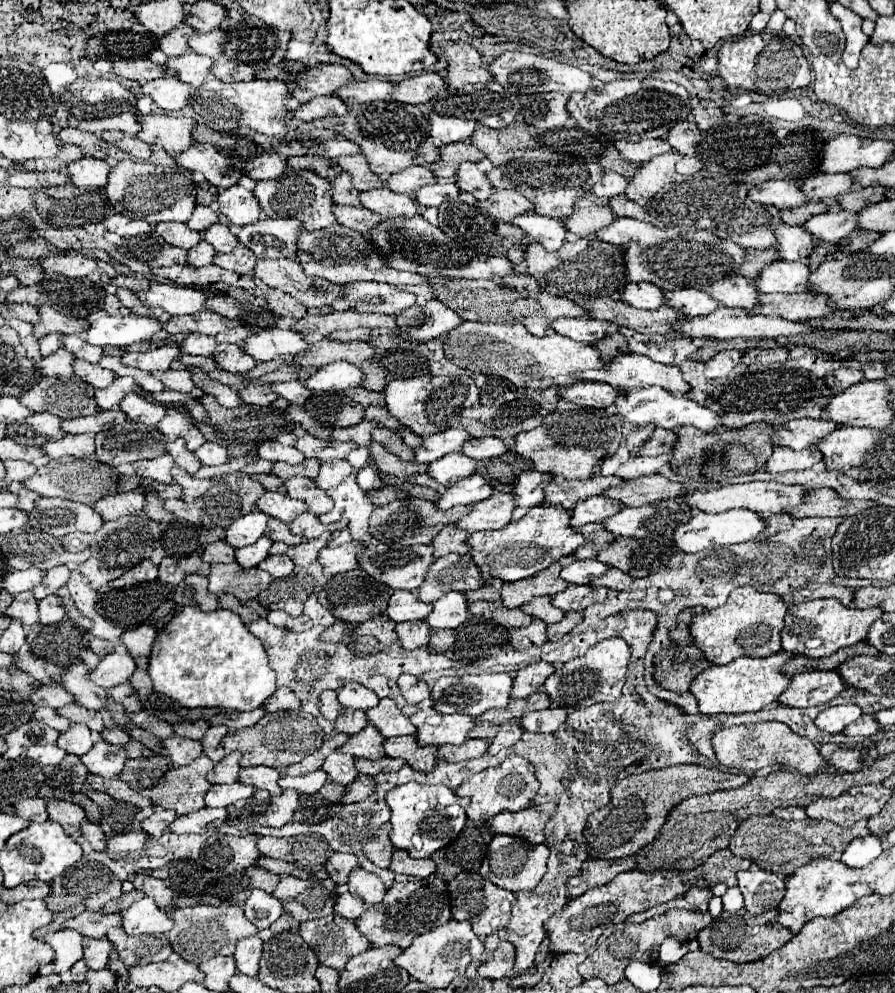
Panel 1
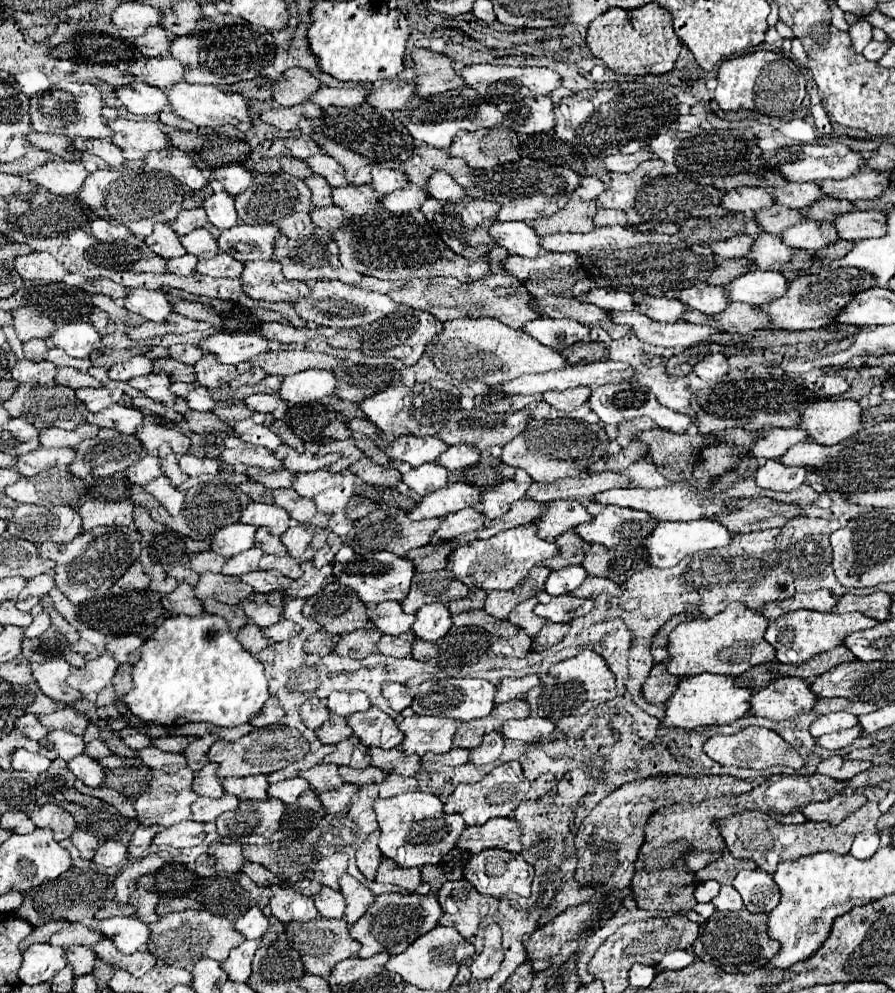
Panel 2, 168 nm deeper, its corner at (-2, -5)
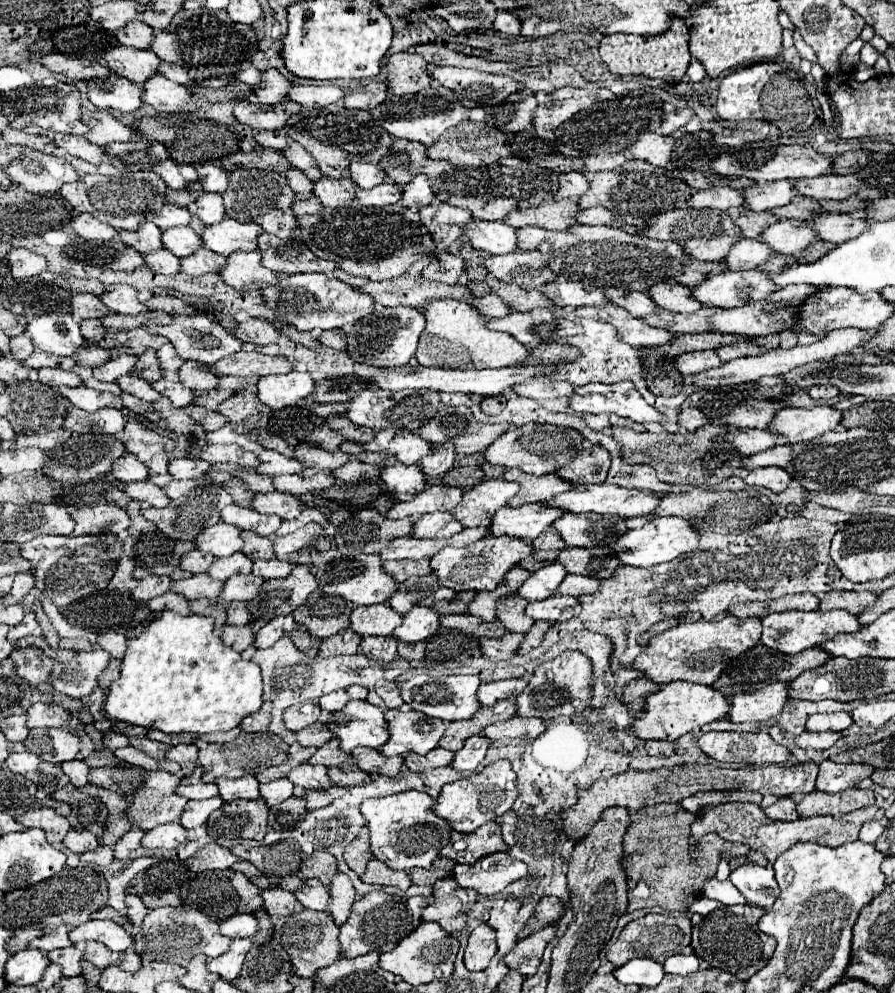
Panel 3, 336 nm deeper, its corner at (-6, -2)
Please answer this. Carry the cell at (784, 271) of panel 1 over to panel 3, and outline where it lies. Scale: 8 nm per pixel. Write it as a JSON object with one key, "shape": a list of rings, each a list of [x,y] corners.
{"shape":[[[760,269],[752,271],[724,271],[710,275],[700,285],[692,287],[690,297],[706,307],[734,309],[748,303],[748,299],[766,299],[776,291],[774,281]]]}

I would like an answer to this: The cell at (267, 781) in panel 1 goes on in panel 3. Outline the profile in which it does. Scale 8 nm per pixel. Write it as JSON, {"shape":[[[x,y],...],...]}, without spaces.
{"shape":[[[246,773],[244,777],[238,777],[238,779],[216,779],[214,783],[220,789],[220,797],[226,799],[226,801],[234,801],[234,799],[258,799],[260,797],[258,781],[250,773]]]}

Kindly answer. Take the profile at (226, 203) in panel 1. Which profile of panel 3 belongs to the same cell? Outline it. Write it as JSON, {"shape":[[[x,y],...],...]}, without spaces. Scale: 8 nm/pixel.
{"shape":[[[202,193],[196,199],[196,217],[206,225],[222,221],[226,217],[222,195],[220,193]]]}

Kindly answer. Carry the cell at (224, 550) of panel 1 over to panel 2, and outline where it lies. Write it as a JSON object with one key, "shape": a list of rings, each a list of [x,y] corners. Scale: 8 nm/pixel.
{"shape":[[[200,552],[196,554],[192,560],[190,560],[190,566],[198,572],[198,574],[204,574],[204,572],[220,572],[222,570],[222,564],[226,564],[226,558],[224,556],[218,556],[216,552]]]}

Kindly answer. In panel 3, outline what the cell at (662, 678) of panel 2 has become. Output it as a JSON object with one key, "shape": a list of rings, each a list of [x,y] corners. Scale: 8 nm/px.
{"shape":[[[634,679],[630,681],[624,691],[622,691],[622,703],[628,707],[628,711],[636,713],[638,709],[642,709],[642,703],[646,701],[646,697],[650,693],[656,693],[660,687],[656,683],[652,683],[650,679]]]}

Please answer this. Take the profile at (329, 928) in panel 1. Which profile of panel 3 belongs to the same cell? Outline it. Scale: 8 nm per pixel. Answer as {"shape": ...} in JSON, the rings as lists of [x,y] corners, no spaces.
{"shape":[[[308,911],[288,915],[282,919],[274,919],[274,939],[280,941],[280,945],[286,949],[290,957],[292,971],[298,973],[298,977],[314,977],[318,969],[328,967],[330,963],[340,959],[340,943],[338,943],[338,925],[334,925],[332,917],[326,911]]]}

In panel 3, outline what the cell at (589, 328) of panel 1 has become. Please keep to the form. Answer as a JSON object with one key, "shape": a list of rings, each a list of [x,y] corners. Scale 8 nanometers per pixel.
{"shape":[[[534,309],[534,311],[510,311],[506,317],[488,319],[486,327],[494,331],[504,331],[516,337],[526,347],[536,347],[544,341],[552,341],[556,333],[556,317],[550,309]]]}

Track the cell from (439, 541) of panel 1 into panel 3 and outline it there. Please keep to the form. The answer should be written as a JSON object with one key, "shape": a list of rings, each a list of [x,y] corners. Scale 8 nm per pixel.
{"shape":[[[422,557],[422,559],[418,559],[418,561],[412,561],[412,559],[402,559],[402,561],[384,561],[384,569],[386,569],[386,573],[390,573],[392,577],[394,577],[394,581],[398,581],[398,583],[402,583],[402,581],[406,581],[408,577],[414,577],[414,575],[418,575],[418,577],[422,577],[422,575],[428,575],[430,573],[430,559],[426,559],[426,557]]]}

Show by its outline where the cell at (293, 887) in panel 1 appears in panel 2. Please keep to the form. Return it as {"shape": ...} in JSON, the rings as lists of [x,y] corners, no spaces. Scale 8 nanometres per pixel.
{"shape":[[[278,888],[270,900],[272,916],[280,922],[310,922],[320,918],[314,898],[300,894],[292,888]]]}

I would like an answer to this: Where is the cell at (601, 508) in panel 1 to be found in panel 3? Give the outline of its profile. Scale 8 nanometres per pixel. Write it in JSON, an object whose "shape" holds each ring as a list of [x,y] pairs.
{"shape":[[[542,503],[522,505],[518,509],[502,507],[490,521],[490,535],[510,535],[522,539],[536,539],[540,533],[552,529],[552,523],[562,515],[562,509],[546,507]]]}

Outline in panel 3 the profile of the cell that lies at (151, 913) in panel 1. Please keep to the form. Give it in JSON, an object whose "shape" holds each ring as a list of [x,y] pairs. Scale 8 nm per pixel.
{"shape":[[[86,921],[74,927],[70,933],[70,941],[74,945],[90,939],[104,943],[112,951],[126,951],[134,945],[134,939],[124,931],[124,927],[116,925],[114,921]]]}

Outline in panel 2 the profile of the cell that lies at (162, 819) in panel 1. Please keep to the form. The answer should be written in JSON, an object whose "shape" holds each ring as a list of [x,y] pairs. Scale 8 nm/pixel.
{"shape":[[[138,826],[138,830],[132,834],[132,840],[128,844],[130,856],[140,858],[142,852],[152,844],[154,836],[158,834],[158,830],[160,830],[160,826]]]}

